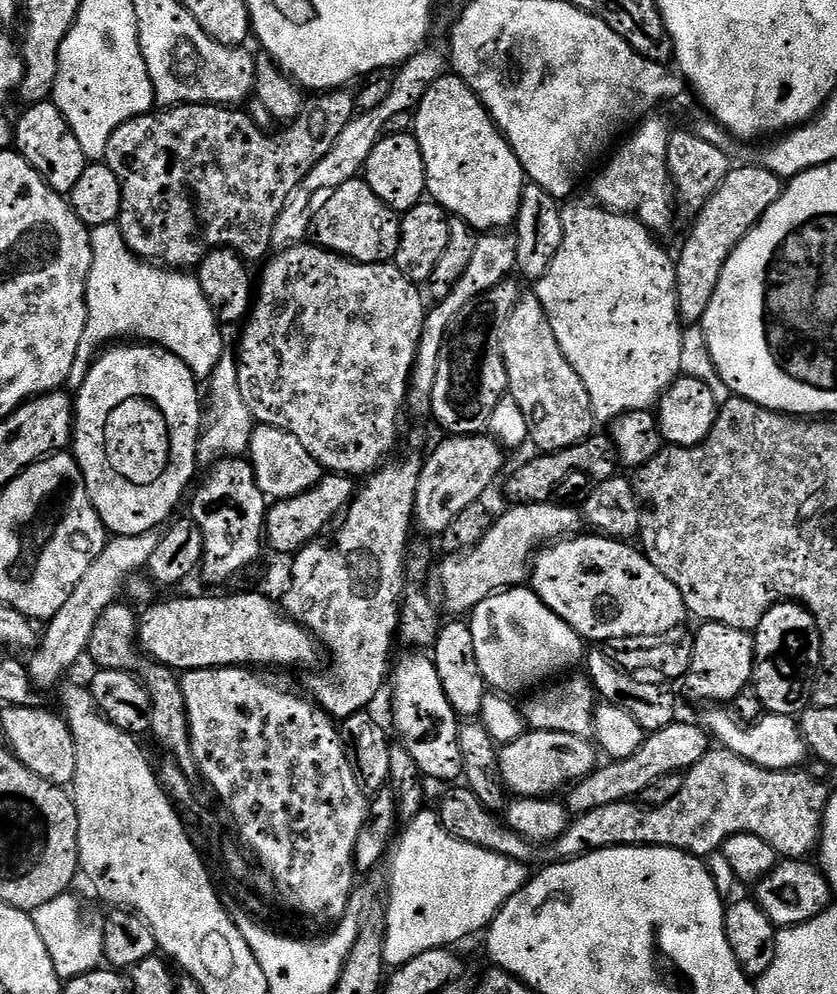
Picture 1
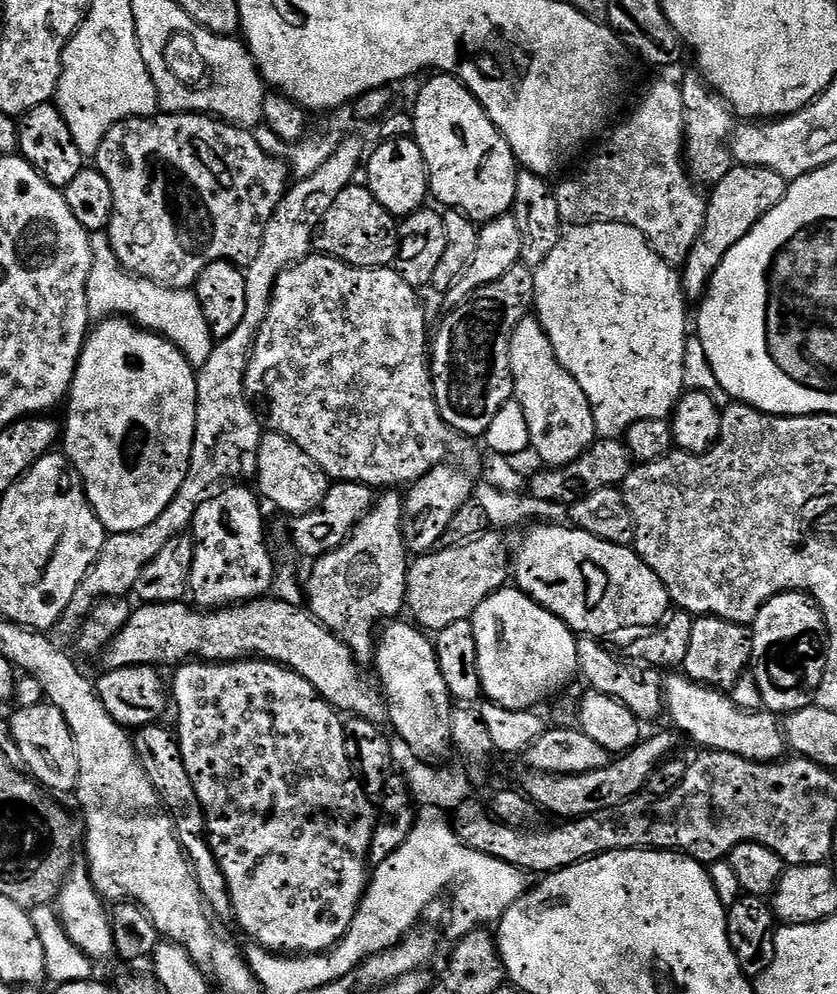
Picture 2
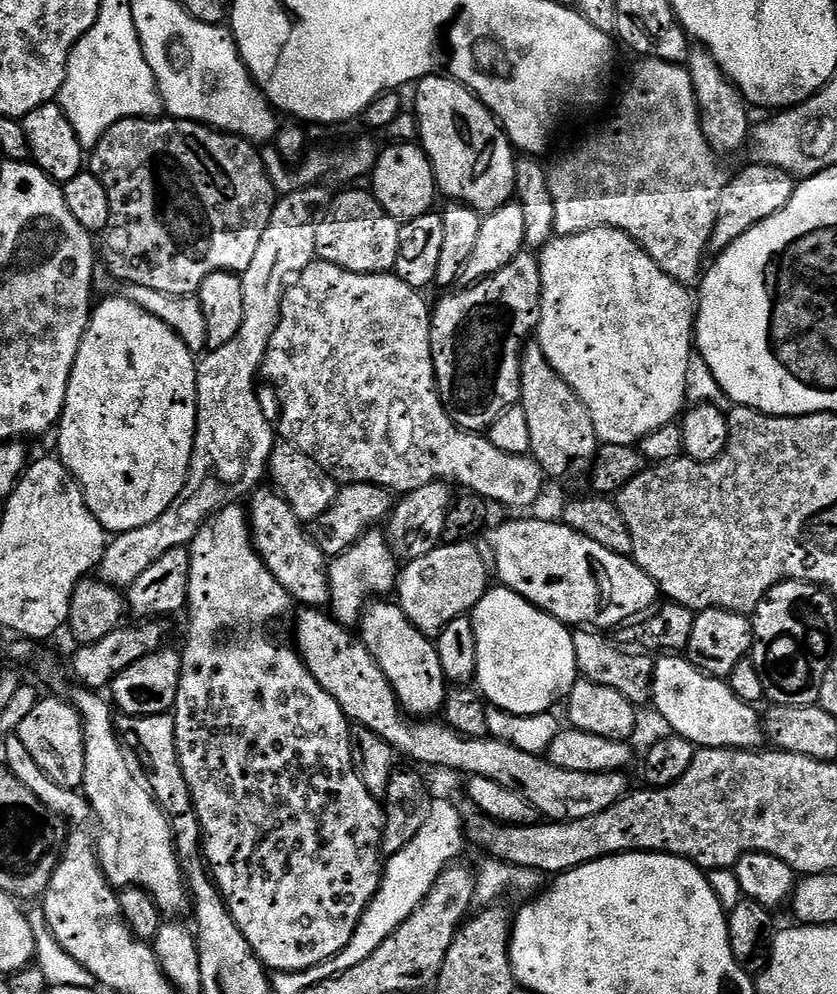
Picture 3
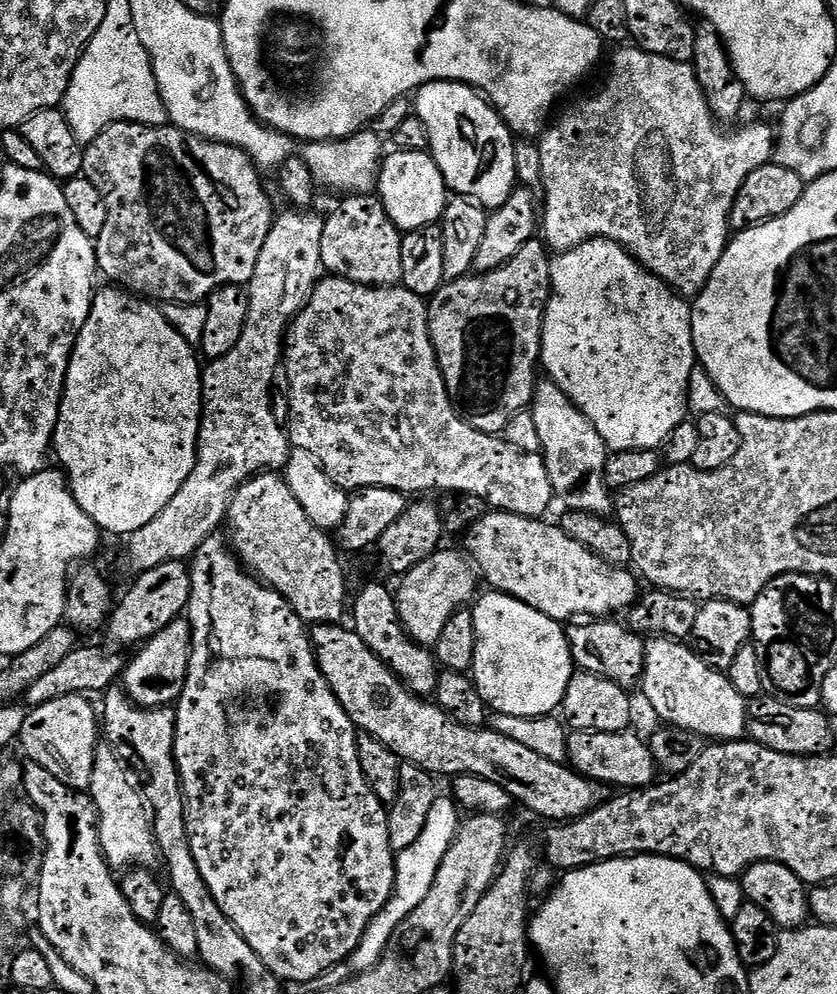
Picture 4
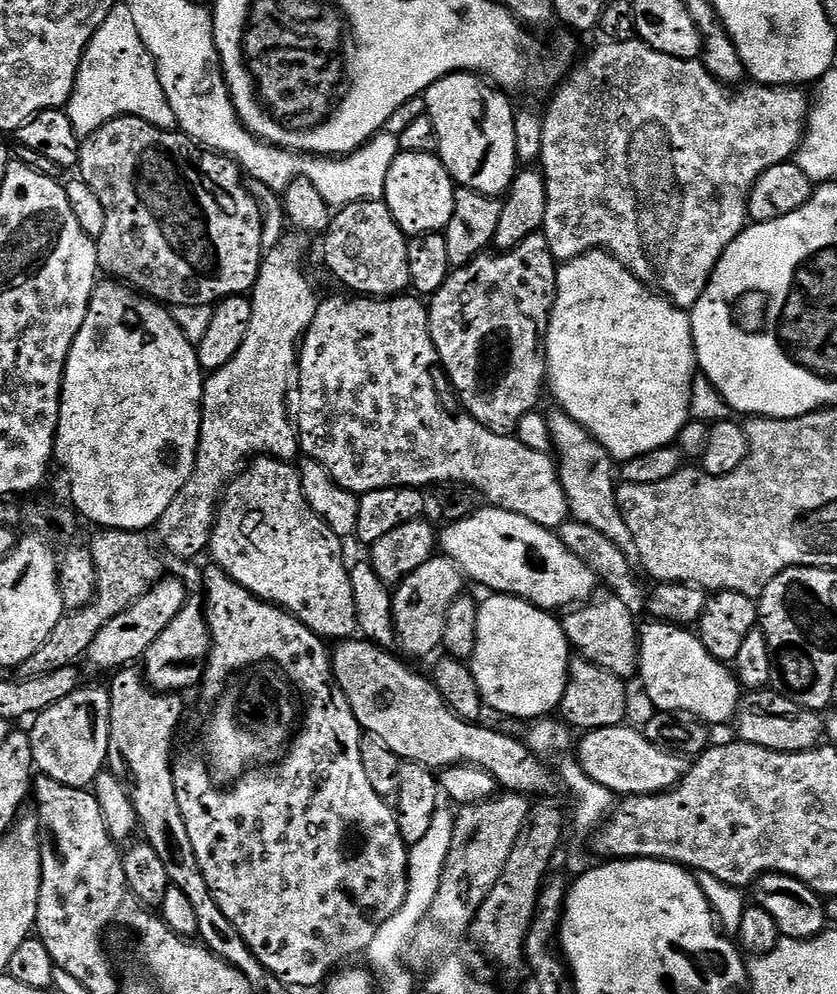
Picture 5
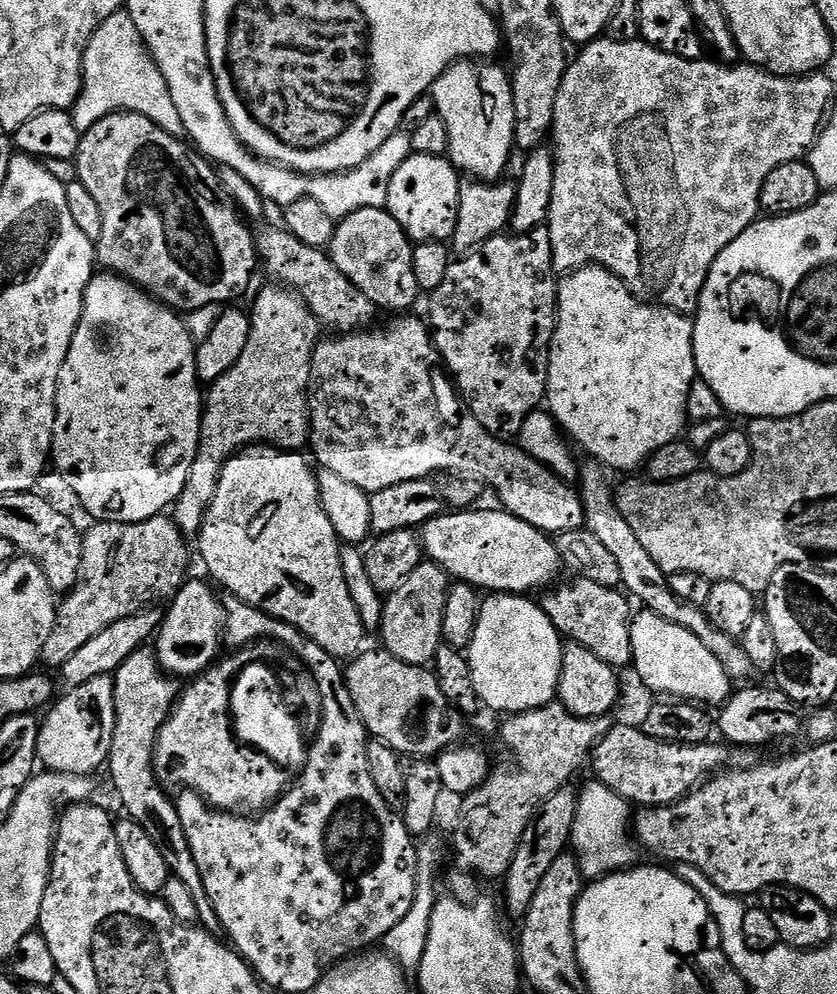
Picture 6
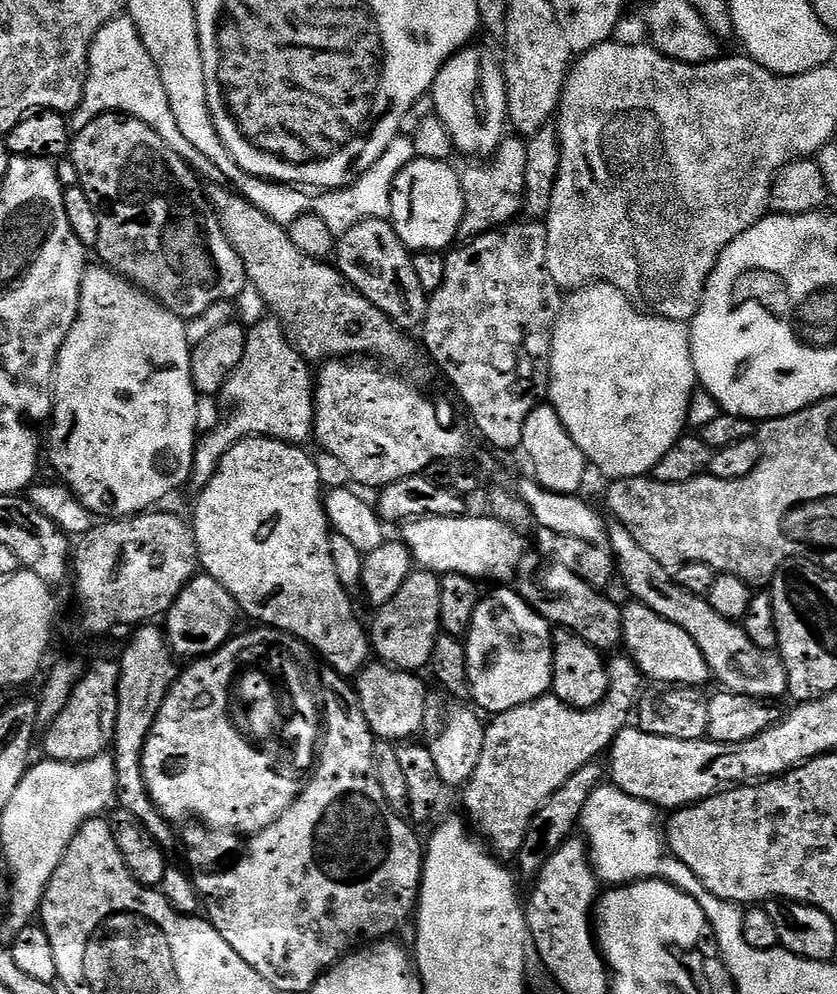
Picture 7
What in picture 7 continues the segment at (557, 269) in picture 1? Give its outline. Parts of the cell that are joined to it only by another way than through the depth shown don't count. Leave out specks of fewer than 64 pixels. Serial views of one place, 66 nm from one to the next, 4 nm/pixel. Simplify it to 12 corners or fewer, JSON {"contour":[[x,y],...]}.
{"contour":[[609,284],[552,331],[547,403],[608,479],[651,474],[698,387],[687,323]]}

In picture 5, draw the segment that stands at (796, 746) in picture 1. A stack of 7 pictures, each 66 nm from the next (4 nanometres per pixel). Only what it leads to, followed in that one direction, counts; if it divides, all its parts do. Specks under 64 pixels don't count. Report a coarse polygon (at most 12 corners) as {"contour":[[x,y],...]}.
{"contour":[[684,626],[640,628],[638,680],[656,712],[733,719],[733,669]]}

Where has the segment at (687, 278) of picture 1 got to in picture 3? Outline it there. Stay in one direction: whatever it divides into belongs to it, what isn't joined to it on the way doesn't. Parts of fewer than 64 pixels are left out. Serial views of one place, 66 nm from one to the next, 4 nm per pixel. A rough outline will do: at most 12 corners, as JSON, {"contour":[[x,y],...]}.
{"contour":[[752,162],[720,195],[710,245],[723,252],[778,214],[797,181]]}

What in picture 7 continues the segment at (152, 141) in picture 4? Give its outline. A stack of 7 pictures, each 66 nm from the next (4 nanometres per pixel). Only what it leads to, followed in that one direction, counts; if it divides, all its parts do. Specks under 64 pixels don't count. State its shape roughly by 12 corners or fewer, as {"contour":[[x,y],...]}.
{"contour":[[149,124],[73,135],[94,252],[185,322],[248,275]]}

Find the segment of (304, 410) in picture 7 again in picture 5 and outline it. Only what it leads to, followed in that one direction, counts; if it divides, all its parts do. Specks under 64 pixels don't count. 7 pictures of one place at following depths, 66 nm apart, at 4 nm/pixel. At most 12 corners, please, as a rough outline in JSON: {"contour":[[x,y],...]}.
{"contour":[[303,235],[267,249],[238,354],[204,382],[196,466],[156,525],[202,552],[253,458],[295,461],[288,379],[318,296]]}

